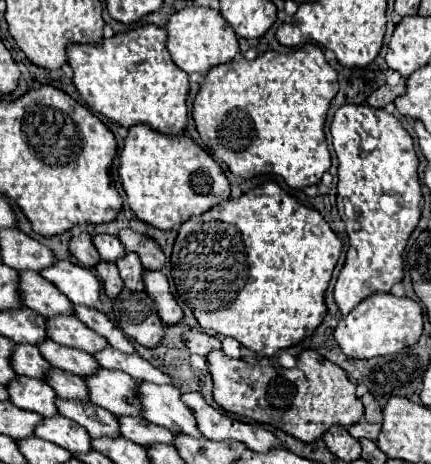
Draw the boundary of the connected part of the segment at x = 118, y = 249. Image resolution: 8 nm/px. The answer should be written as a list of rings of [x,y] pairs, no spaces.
[[[97,234],[97,236],[93,236],[93,244],[99,250],[101,260],[105,260],[105,262],[115,262],[117,258],[121,258],[125,254],[125,248],[119,242],[119,238],[111,236],[111,234]]]

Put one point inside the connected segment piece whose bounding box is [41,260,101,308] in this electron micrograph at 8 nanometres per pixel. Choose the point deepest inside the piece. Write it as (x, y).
(80, 285)

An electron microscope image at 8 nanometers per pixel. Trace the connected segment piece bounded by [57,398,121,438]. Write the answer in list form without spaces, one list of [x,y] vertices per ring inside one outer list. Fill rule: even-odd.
[[[57,398],[57,408],[61,408],[61,416],[75,420],[81,424],[91,438],[103,438],[113,436],[119,438],[119,420],[111,412],[103,410],[101,406],[95,406],[91,400],[89,404],[77,404],[77,400],[61,400]]]

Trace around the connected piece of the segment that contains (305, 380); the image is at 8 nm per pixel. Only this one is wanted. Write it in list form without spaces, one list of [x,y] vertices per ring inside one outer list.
[[[221,350],[207,354],[207,366],[213,378],[213,398],[221,408],[261,424],[271,424],[303,442],[321,438],[333,424],[351,426],[363,420],[363,404],[355,394],[355,384],[343,368],[315,350],[303,350],[297,356],[295,368],[269,370],[269,374],[257,372],[257,364],[229,358]]]

